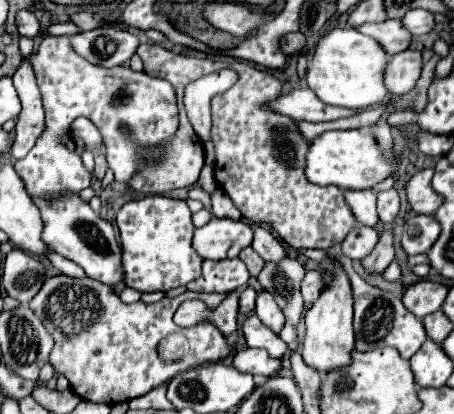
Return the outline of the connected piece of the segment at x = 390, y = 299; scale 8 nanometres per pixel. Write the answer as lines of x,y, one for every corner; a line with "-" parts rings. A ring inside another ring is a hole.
308,249
303,251
303,254
312,260
316,260
321,264
329,260
337,260
340,264
345,266
351,284
353,284
353,298
355,298
355,320
353,320
353,328
355,328
355,350
359,352
367,352
367,350
375,350
375,348
383,348
383,346
393,346
399,350
399,354
409,360
419,348
421,344
427,340
423,322
413,316
411,312
407,312
403,308
403,302
399,296
393,296
393,292
381,290
373,284
369,284
367,280
363,280
355,268
353,262
342,254
333,254
321,249

